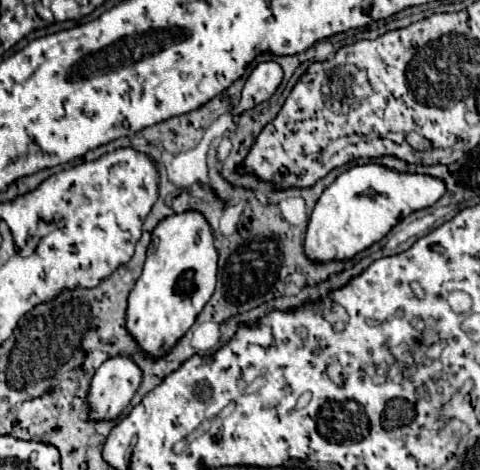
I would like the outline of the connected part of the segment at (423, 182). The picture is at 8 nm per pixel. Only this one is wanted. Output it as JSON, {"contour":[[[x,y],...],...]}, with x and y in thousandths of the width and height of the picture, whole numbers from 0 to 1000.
{"contour":[[[765,347],[765,351],[740,351],[710,368],[665,419],[648,462],[644,462],[644,483],[635,496],[635,538],[652,555],[690,555],[690,551],[710,551],[723,555],[748,534],[765,530],[781,513],[798,509],[844,457],[856,457],[869,445],[885,445],[906,436],[919,415],[927,411],[927,389],[923,381],[898,377],[898,372],[873,372],[873,368],[831,368],[823,360],[785,351],[785,347]]]}

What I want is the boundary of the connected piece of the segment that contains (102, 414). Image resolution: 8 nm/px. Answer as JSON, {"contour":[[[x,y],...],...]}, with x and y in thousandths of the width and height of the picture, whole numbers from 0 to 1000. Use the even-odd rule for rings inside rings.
{"contour":[[[240,755],[223,764],[190,811],[181,845],[190,891],[244,891],[290,828],[294,802],[298,794],[273,760]]]}

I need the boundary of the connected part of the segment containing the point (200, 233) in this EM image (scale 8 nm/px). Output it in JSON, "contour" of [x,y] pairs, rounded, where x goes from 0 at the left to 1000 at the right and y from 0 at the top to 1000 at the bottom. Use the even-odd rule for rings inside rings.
{"contour":[[[385,449],[344,462],[315,500],[315,521],[306,530],[306,555],[294,589],[285,594],[265,657],[265,700],[298,734],[302,751],[315,760],[340,760],[406,687],[406,674],[419,666],[435,632],[444,628],[452,598],[452,530],[444,521],[444,491],[415,449]]]}

